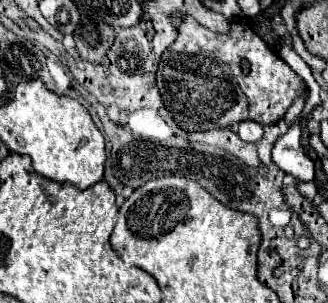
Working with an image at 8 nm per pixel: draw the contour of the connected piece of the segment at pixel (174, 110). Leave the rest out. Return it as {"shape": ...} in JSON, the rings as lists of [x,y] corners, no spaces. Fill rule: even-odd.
{"shape":[[[186,16],[178,26],[176,42],[162,54],[162,60],[158,64],[156,84],[166,110],[186,132],[230,128],[244,120],[252,120],[258,124],[276,124],[282,120],[282,116],[294,104],[296,98],[308,98],[306,82],[282,58],[278,58],[276,53],[264,44],[260,36],[256,36],[250,30],[246,20],[232,22],[232,30],[228,34],[216,34],[200,26],[194,18]],[[244,60],[248,60],[252,68],[250,66],[244,68]]]}

